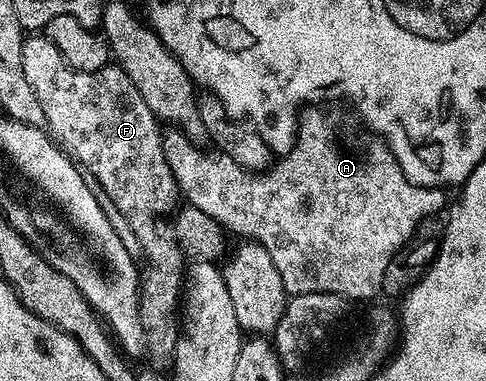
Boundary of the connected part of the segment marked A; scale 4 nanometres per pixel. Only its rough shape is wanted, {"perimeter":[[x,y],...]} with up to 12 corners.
{"perimeter":[[309,105],[282,163],[162,134],[184,202],[290,296],[381,291],[446,192]]}

